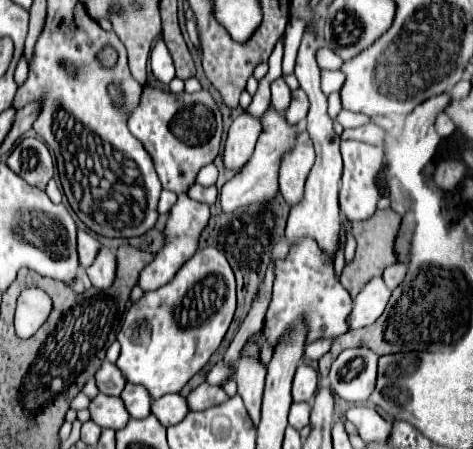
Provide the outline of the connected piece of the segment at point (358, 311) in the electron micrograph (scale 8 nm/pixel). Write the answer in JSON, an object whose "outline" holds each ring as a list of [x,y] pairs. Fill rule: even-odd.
{"outline":[[[380,277],[370,279],[362,287],[362,291],[354,297],[354,307],[346,319],[350,331],[372,325],[380,317],[380,313],[384,311],[390,293],[392,291],[384,285],[384,281]]]}

